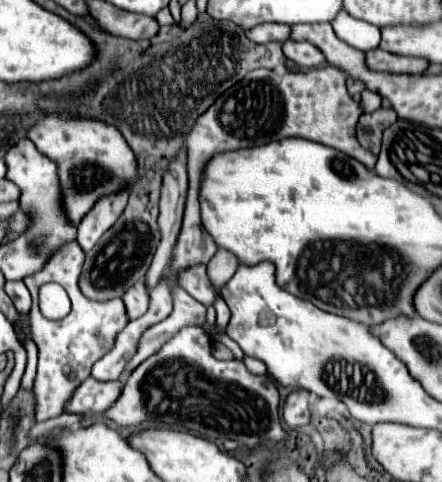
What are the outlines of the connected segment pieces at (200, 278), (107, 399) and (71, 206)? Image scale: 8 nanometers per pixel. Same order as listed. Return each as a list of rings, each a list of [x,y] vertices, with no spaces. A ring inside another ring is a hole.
[[[195,264],[195,266],[189,266],[189,268],[181,270],[179,276],[177,276],[177,282],[197,302],[201,302],[205,306],[211,306],[213,304],[215,290],[213,290],[207,274],[205,274],[205,264]]]
[[[87,378],[77,386],[69,402],[65,404],[65,412],[73,414],[101,414],[115,402],[115,398],[121,394],[119,382],[95,382],[95,378]]]
[[[51,110],[51,118],[43,118],[43,122],[39,122],[39,126],[35,126],[35,130],[31,130],[31,134],[27,136],[29,140],[35,142],[41,154],[45,154],[49,160],[57,164],[61,206],[71,224],[79,224],[81,218],[97,204],[99,196],[119,194],[121,190],[133,188],[135,182],[139,180],[139,166],[133,150],[119,134],[119,130],[113,130],[113,126],[103,126],[103,122],[67,122],[67,118],[63,118],[63,112],[59,112],[59,118],[55,118],[55,110]]]

